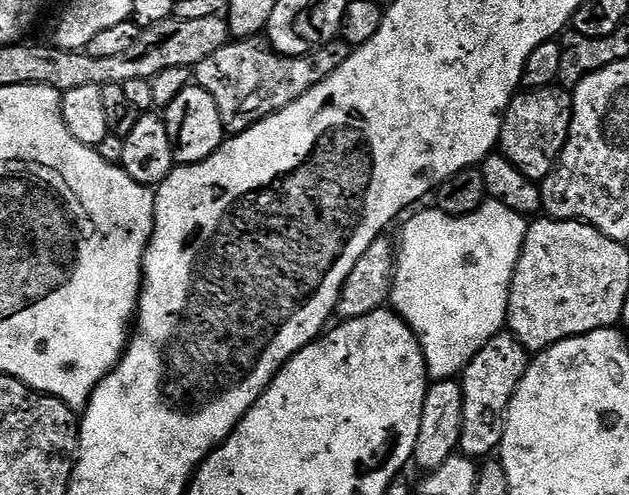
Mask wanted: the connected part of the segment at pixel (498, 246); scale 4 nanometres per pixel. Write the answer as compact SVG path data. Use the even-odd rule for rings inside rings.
M486 201L469 215L448 215L439 209L431 210L417 210L417 215L400 231L390 303L418 337L428 374L433 380L438 380L459 376L486 341L505 330L508 290L528 232L529 220L514 213L514 209L506 209L506 205L491 201Z

